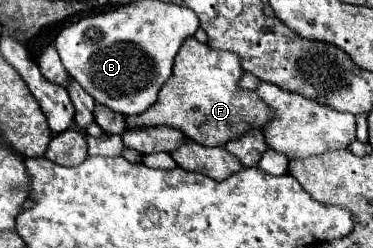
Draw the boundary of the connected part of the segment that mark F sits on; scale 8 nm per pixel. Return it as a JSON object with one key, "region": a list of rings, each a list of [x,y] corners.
{"region":[[[190,37],[180,47],[180,53],[174,59],[172,77],[160,89],[156,105],[152,105],[142,115],[128,117],[126,123],[128,125],[148,125],[148,127],[152,127],[152,125],[156,125],[156,127],[160,127],[160,125],[176,127],[184,135],[188,135],[190,139],[194,139],[196,143],[206,145],[206,147],[226,145],[228,141],[242,137],[244,133],[250,133],[254,129],[264,131],[266,121],[272,121],[272,109],[268,109],[268,105],[264,105],[264,101],[260,101],[256,91],[248,91],[248,89],[238,87],[238,81],[242,79],[242,75],[244,75],[244,69],[242,69],[242,63],[240,63],[240,55],[230,53],[230,51],[216,51],[210,45],[198,43],[194,37]]]}

